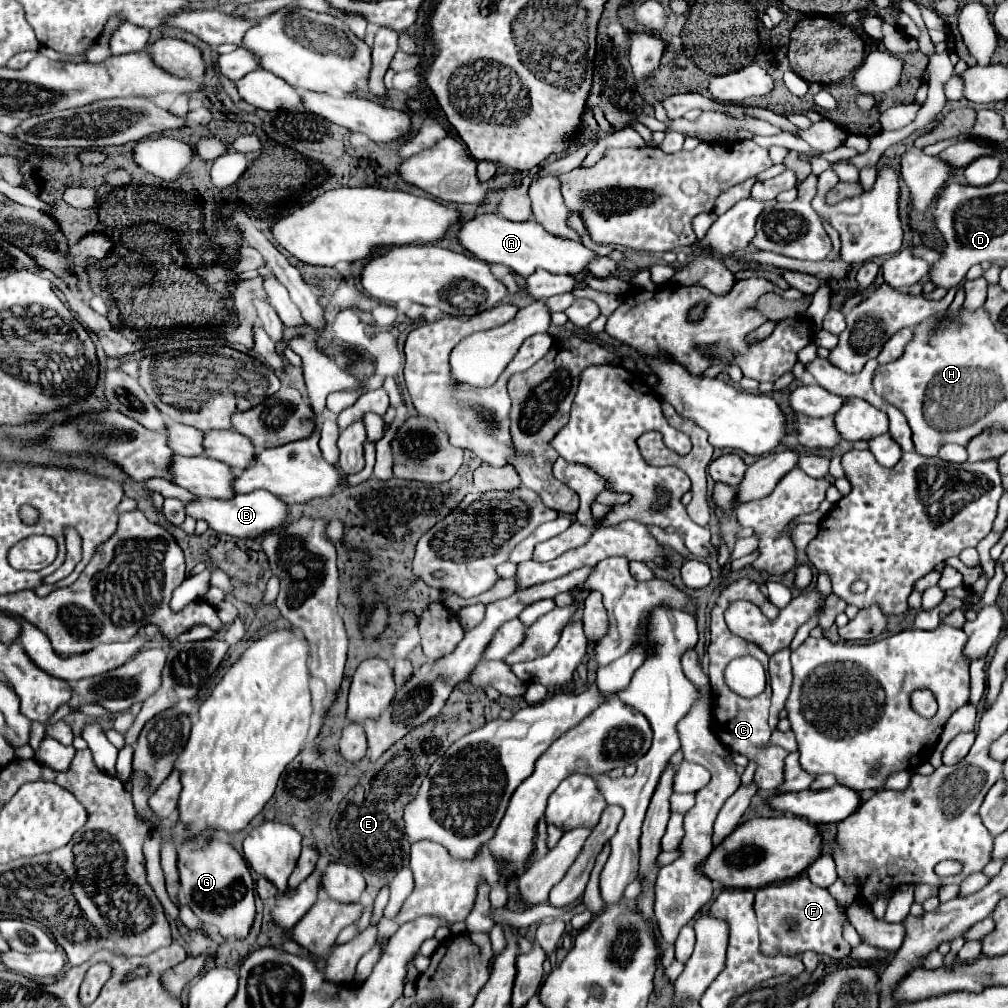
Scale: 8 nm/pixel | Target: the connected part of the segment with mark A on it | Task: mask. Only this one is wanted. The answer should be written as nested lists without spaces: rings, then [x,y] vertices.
[[[480,213],[480,215],[474,215],[470,221],[462,223],[458,231],[458,243],[466,251],[470,251],[476,259],[486,263],[506,265],[522,277],[532,275],[536,269],[546,269],[550,273],[580,273],[584,271],[586,263],[594,255],[594,251],[590,251],[582,243],[574,243],[562,237],[550,235],[536,221],[514,223],[514,221],[502,219],[496,213]]]

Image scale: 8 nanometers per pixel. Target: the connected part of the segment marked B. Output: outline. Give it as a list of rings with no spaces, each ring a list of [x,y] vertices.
[[[252,491],[246,495],[234,495],[232,499],[194,499],[184,505],[184,511],[188,517],[196,521],[206,521],[210,529],[218,533],[226,533],[232,537],[260,537],[266,531],[272,531],[276,527],[282,527],[288,519],[288,505],[270,495],[268,491]]]

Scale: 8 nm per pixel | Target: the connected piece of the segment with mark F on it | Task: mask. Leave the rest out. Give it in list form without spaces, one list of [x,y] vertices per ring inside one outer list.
[[[806,873],[758,889],[754,911],[758,915],[762,953],[802,955],[804,951],[816,951],[818,955],[840,961],[852,951],[852,947],[842,939],[842,927],[848,923],[846,911],[840,909],[828,889],[814,885]]]

